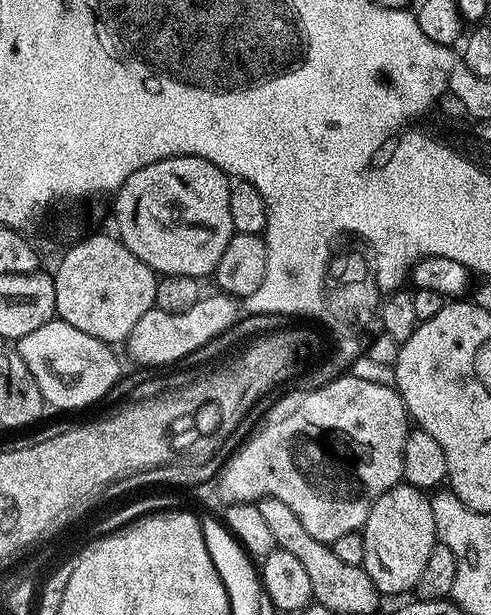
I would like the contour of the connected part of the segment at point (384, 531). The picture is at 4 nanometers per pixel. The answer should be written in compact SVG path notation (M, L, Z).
M401 482L379 496L362 529L364 538L363 570L385 597L399 592L411 593L437 544L432 500L427 491Z

